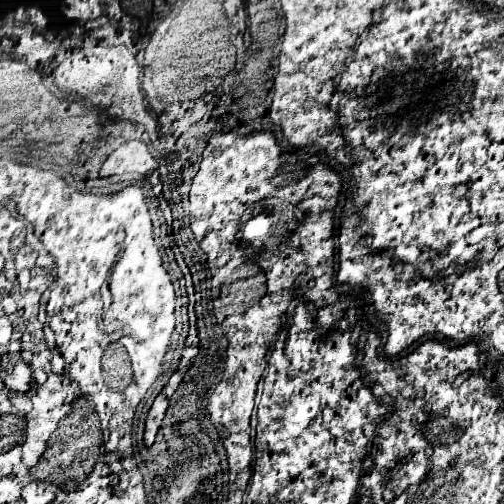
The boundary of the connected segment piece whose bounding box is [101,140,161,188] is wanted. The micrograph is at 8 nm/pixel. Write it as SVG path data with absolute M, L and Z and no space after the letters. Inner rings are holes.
M133 140L123 144L121 148L117 148L103 164L101 168L101 178L107 176L115 176L125 172L143 174L147 178L151 178L155 188L161 188L161 180L159 180L159 166L155 162L155 158L149 154L147 144L141 140Z

